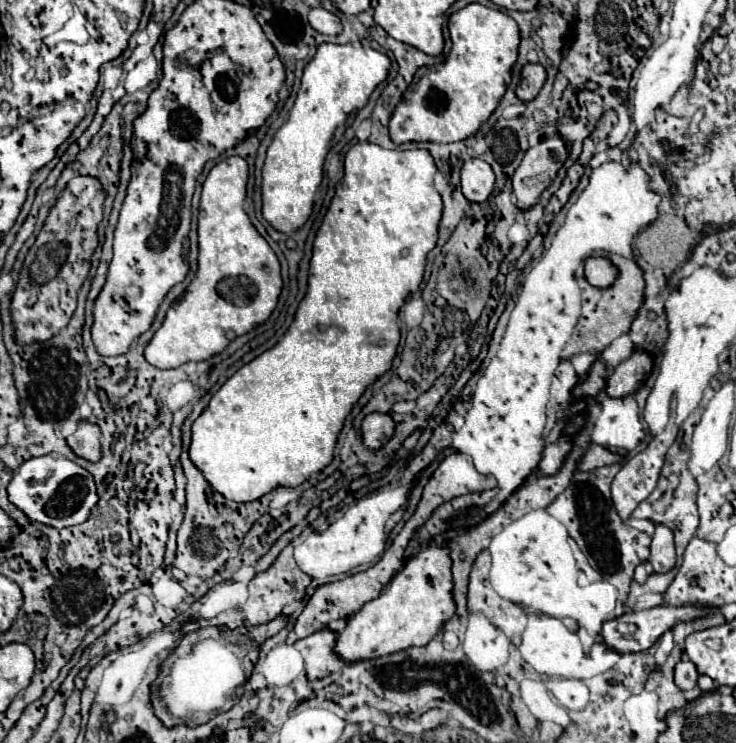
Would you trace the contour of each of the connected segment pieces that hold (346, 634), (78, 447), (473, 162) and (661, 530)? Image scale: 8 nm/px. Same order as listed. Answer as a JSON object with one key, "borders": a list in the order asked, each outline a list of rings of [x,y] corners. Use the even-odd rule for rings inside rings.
{"borders":[[[[432,540],[428,548],[414,554],[404,570],[396,574],[386,590],[362,606],[358,614],[350,616],[344,632],[338,634],[336,652],[342,660],[366,660],[388,656],[410,646],[426,646],[438,630],[456,614],[456,602],[452,596],[452,558],[446,542]]],[[[80,422],[78,430],[66,438],[68,446],[72,452],[80,458],[86,458],[90,462],[98,462],[102,452],[100,452],[100,428],[90,422]]],[[[470,158],[462,166],[462,192],[470,202],[486,202],[492,194],[494,172],[482,158]]],[[[658,524],[656,526],[656,534],[652,538],[652,546],[650,546],[650,564],[654,568],[654,572],[664,574],[670,572],[676,564],[676,552],[674,552],[674,536],[672,530]]]]}

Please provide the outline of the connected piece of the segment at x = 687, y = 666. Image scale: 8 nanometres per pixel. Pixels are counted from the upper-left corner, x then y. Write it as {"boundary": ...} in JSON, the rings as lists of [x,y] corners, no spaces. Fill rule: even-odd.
{"boundary":[[[683,654],[680,662],[676,664],[676,686],[680,690],[692,690],[696,688],[696,682],[698,682],[698,670],[690,662],[687,654]]]}

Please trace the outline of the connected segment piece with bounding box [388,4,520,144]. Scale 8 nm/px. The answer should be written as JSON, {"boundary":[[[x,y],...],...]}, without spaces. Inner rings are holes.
{"boundary":[[[468,4],[450,16],[448,30],[452,40],[450,54],[442,64],[418,70],[414,84],[402,96],[400,104],[396,106],[390,118],[390,124],[388,124],[390,138],[396,144],[404,144],[404,142],[438,142],[440,144],[440,142],[460,142],[470,138],[472,134],[476,134],[480,124],[484,124],[490,118],[500,98],[504,96],[506,86],[510,84],[512,64],[518,58],[520,34],[518,34],[518,24],[508,14],[482,4]]]}

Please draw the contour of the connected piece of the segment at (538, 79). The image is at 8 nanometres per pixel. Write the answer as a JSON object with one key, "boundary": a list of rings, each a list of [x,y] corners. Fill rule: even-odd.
{"boundary":[[[526,64],[522,68],[522,74],[520,74],[520,82],[518,82],[518,88],[516,88],[516,96],[522,102],[534,100],[536,94],[540,92],[544,80],[546,80],[546,70],[544,70],[542,64]]]}

